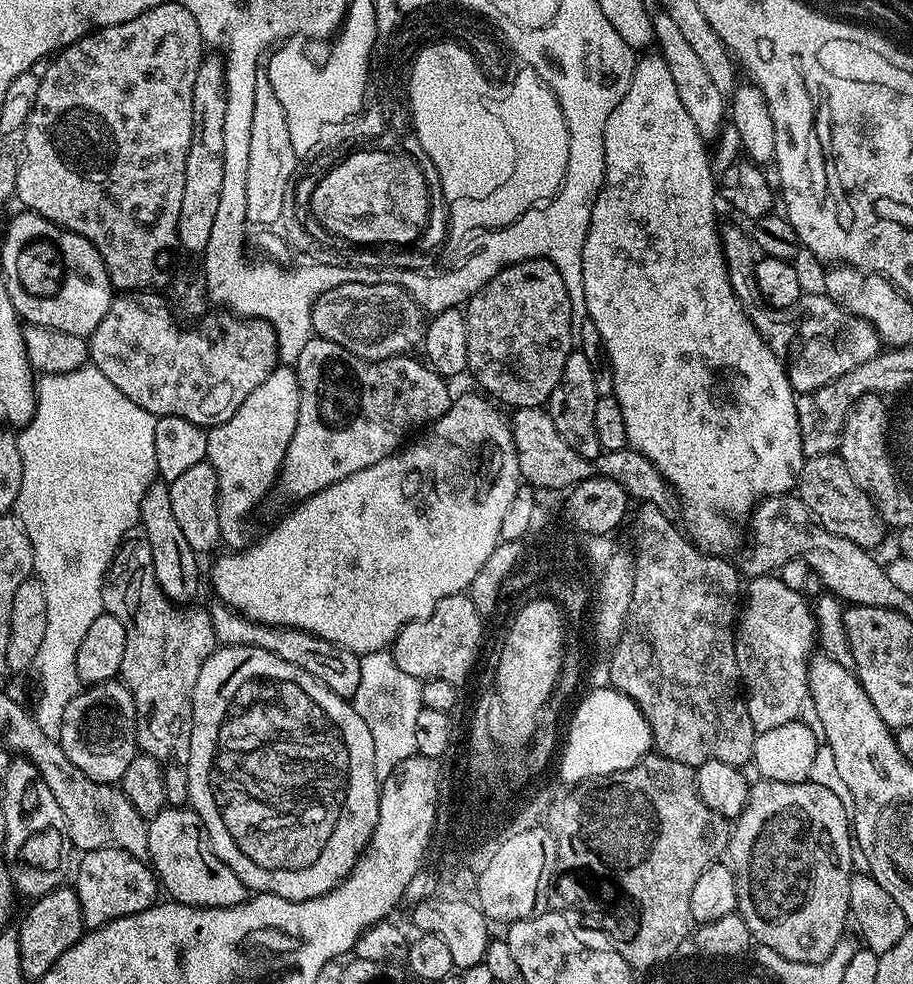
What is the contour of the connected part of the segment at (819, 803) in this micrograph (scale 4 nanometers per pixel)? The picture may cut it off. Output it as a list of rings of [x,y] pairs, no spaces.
[[[763,778],[757,779],[757,781],[757,784],[755,781],[749,787],[746,806],[742,810],[742,814],[737,816],[731,825],[726,849],[726,863],[732,869],[732,873],[736,879],[736,889],[738,890],[736,912],[746,922],[753,941],[759,947],[774,950],[774,954],[782,954],[782,958],[786,958],[790,962],[817,964],[826,958],[830,958],[834,946],[838,946],[838,942],[845,939],[846,932],[844,932],[844,927],[850,924],[850,913],[848,911],[848,907],[850,906],[850,882],[854,875],[851,864],[851,848],[854,845],[854,832],[850,827],[850,808],[849,805],[844,804],[833,792],[826,790],[826,786],[813,784],[809,779],[802,782],[794,782],[793,784],[790,782],[774,782],[773,780]]]

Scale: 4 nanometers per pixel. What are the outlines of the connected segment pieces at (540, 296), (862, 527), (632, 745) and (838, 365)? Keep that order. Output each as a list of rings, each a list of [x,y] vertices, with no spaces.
[[[527,260],[511,264],[503,268],[481,292],[477,292],[466,305],[468,318],[468,372],[478,383],[483,391],[493,401],[501,405],[509,404],[509,409],[518,408],[544,408],[547,405],[550,394],[554,394],[554,386],[558,386],[558,378],[562,378],[562,366],[566,366],[566,358],[574,351],[574,329],[572,326],[572,307],[570,306],[570,294],[566,294],[566,282],[562,282],[562,274],[548,260]]]
[[[839,454],[807,457],[800,472],[798,495],[813,520],[830,534],[845,536],[850,542],[869,550],[876,550],[883,542],[886,525],[880,511],[860,489],[858,482],[850,478],[850,470],[846,470],[846,462]]]
[[[611,686],[596,688],[576,708],[568,728],[568,745],[560,760],[565,785],[582,784],[597,776],[630,770],[653,751],[652,731],[636,703]]]
[[[724,224],[720,230],[720,241],[724,251],[724,261],[728,267],[728,277],[730,284],[734,286],[734,294],[738,302],[746,310],[746,314],[752,319],[752,324],[758,330],[758,334],[768,343],[770,350],[784,363],[784,368],[788,372],[788,377],[792,383],[792,388],[798,394],[802,392],[813,392],[838,378],[842,374],[850,374],[854,366],[862,366],[862,362],[870,362],[882,350],[880,335],[862,318],[858,318],[852,312],[847,312],[841,304],[835,304],[829,296],[817,294],[817,296],[801,295],[798,302],[789,308],[772,308],[764,303],[762,294],[758,290],[756,281],[756,260],[748,253],[748,248],[753,247],[751,235],[744,232],[736,224]]]

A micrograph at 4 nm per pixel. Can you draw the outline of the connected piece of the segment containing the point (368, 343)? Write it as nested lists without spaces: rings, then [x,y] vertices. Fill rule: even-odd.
[[[346,282],[342,286],[334,286],[326,290],[314,302],[312,307],[312,330],[321,340],[329,340],[363,360],[389,360],[392,356],[402,356],[411,353],[412,347],[419,345],[424,339],[426,313],[419,308],[402,290],[402,286],[393,284],[363,284],[362,282]]]

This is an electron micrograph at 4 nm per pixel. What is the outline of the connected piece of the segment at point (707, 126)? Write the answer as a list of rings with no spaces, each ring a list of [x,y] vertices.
[[[657,11],[652,18],[652,34],[658,55],[664,59],[670,70],[670,78],[674,78],[674,90],[678,90],[678,98],[682,98],[682,106],[686,106],[686,114],[694,121],[694,127],[705,142],[712,142],[719,137],[726,127],[726,94],[714,86],[710,73],[702,67],[698,53],[692,49],[690,42],[678,31],[678,26],[670,18],[670,14]]]

